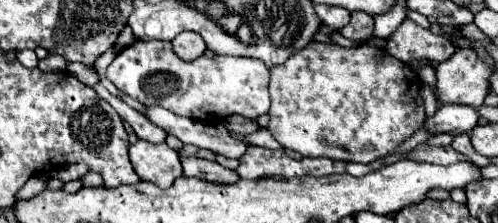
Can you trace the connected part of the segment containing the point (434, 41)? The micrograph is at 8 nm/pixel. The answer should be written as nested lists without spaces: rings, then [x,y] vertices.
[[[406,18],[388,38],[386,52],[406,64],[422,58],[430,60],[432,64],[440,64],[448,60],[456,48],[444,36],[432,34]]]

